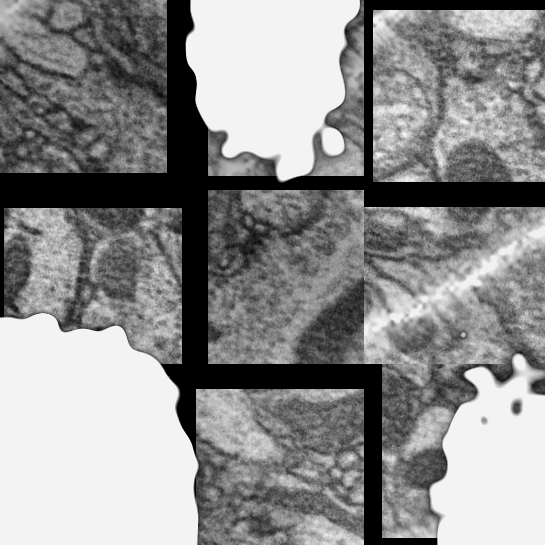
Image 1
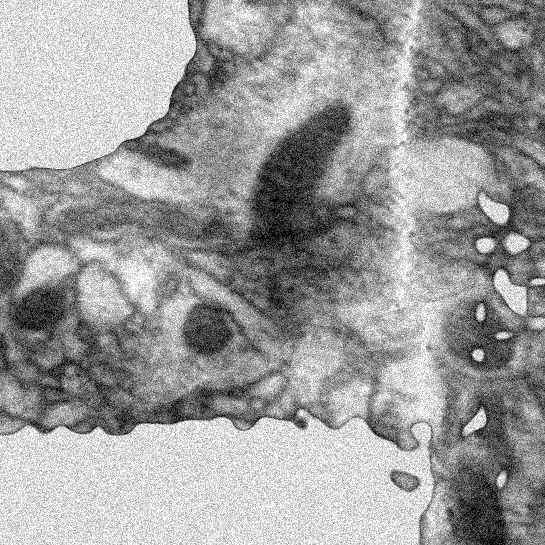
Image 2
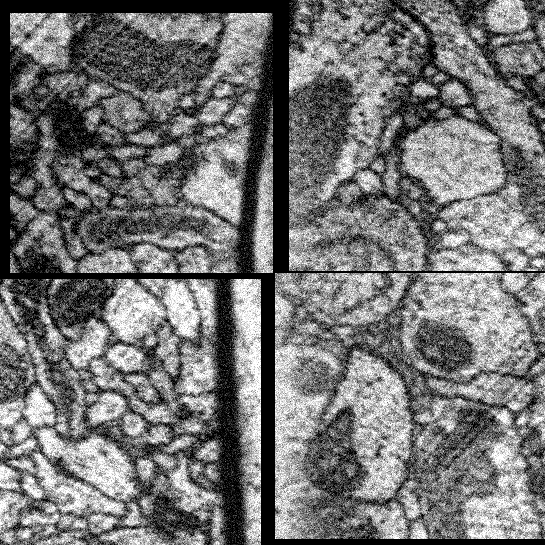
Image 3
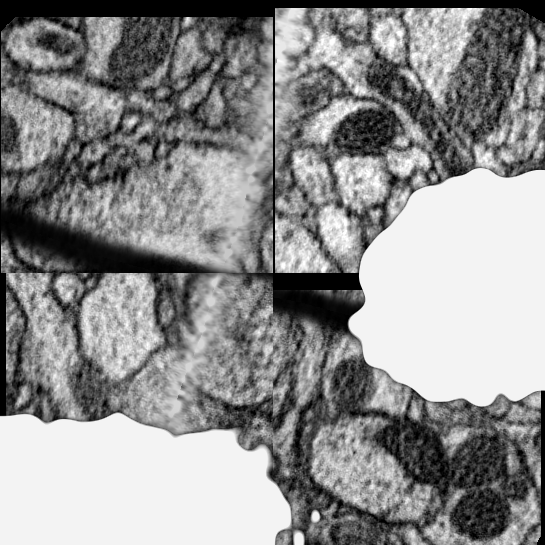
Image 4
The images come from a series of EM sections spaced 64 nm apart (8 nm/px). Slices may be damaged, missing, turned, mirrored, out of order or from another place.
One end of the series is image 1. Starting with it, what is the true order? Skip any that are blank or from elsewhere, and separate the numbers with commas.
1, 2, 3, 4

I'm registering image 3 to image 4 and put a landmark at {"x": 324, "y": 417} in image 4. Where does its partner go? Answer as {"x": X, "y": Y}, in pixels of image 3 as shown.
{"x": 352, "y": 369}

